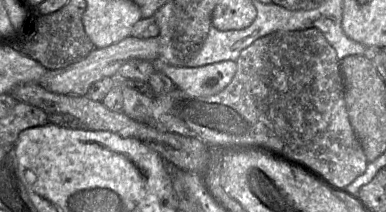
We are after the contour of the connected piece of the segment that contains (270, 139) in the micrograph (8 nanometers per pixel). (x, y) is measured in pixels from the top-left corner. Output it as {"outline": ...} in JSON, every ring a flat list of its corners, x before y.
{"outline":[[316,28,293,31,278,31,265,35,250,46,242,50,237,62,237,71,231,82,219,93,211,96,190,97,180,89,172,90,165,95,153,95,153,124,162,130,194,137,207,144,211,149,227,149,232,152,253,151,277,157,286,157,298,160,320,172,325,178,338,187,347,187,366,170,368,161,361,144,351,126,344,97,344,85,340,70,340,60,334,48,329,44,323,33]]}

